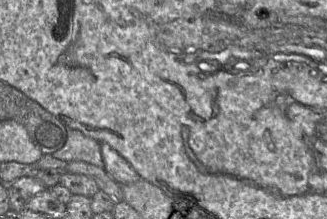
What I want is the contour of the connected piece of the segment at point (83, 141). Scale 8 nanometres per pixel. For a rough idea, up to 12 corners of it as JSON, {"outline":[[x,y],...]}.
{"outline":[[67,128],[65,144],[52,156],[103,167],[100,143]]}

